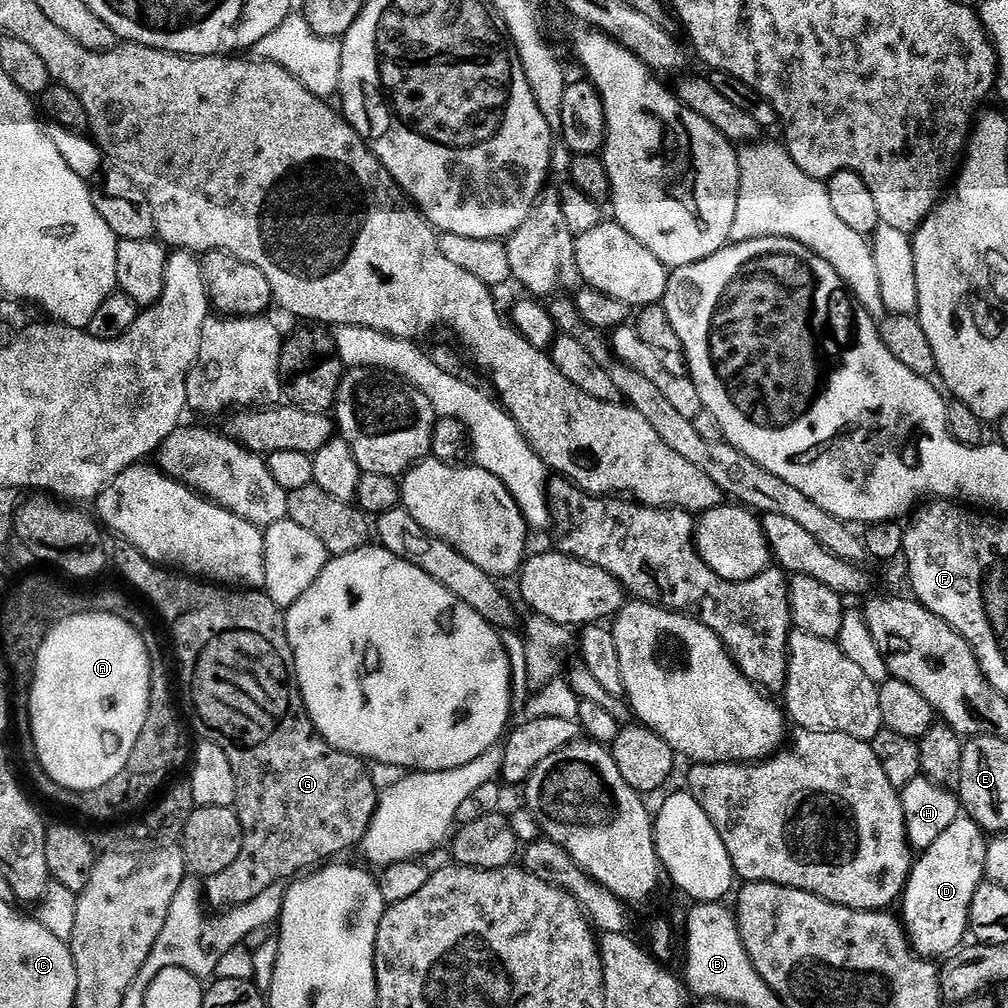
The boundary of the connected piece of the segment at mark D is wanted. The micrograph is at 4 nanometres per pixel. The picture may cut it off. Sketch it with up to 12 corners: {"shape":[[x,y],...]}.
{"shape":[[961,814],[902,893],[912,952],[948,958],[969,935],[989,841]]}

